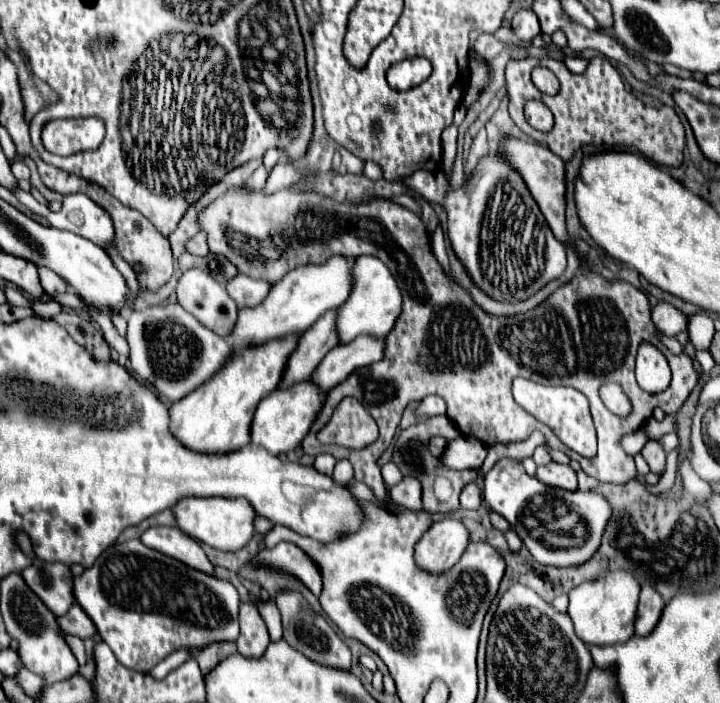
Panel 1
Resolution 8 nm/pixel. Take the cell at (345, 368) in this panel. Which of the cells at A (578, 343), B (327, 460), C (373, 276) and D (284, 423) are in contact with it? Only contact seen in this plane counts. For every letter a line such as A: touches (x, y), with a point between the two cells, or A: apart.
A: touches (360, 368)
B: apart
C: touches (361, 335)
D: touches (316, 386)

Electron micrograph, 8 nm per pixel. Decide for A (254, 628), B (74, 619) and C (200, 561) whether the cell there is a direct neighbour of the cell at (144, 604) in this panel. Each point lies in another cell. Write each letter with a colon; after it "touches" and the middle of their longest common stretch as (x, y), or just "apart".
A: touches (239, 622)
B: touches (88, 616)
C: touches (174, 558)

